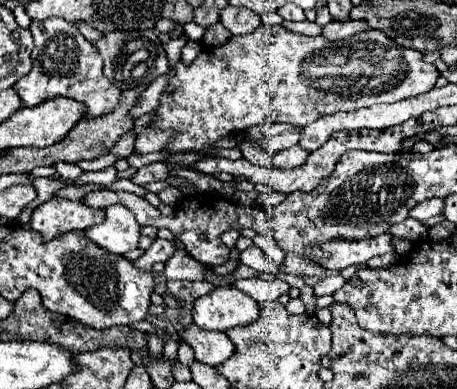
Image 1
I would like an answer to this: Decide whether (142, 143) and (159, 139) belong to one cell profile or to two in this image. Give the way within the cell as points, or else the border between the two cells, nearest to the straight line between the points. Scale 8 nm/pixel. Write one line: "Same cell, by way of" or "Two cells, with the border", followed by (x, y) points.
Same cell, by way of (151, 145)

